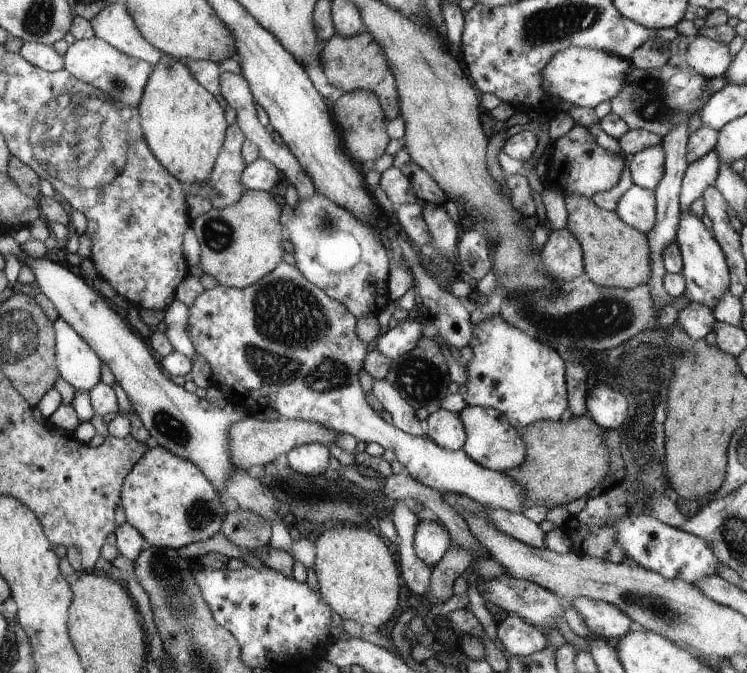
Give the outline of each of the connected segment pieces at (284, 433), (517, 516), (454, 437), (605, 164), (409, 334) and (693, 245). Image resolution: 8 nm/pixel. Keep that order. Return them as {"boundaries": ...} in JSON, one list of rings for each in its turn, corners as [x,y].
{"boundaries":[[[[247,416],[244,420],[237,422],[231,430],[231,450],[235,458],[236,466],[246,470],[250,466],[264,466],[274,462],[280,454],[287,454],[289,450],[302,446],[303,444],[318,443],[328,446],[336,444],[338,432],[328,430],[316,422],[310,420],[290,419],[283,421],[260,421],[254,417]]],[[[490,510],[488,515],[491,522],[500,530],[506,531],[512,538],[519,539],[531,547],[546,549],[544,540],[546,533],[538,526],[538,523],[528,519],[524,514],[508,512],[507,510]]],[[[444,408],[430,413],[424,423],[425,434],[438,446],[446,450],[457,451],[463,448],[467,440],[466,426],[463,419]]],[[[574,125],[565,136],[553,142],[544,185],[550,186],[554,192],[564,197],[568,194],[582,194],[592,198],[598,192],[614,188],[620,181],[626,164],[624,156],[602,148],[595,136],[583,126]]],[[[402,319],[396,327],[378,335],[375,350],[393,361],[407,352],[412,352],[422,337],[422,325],[413,320]]],[[[688,210],[688,212],[680,212],[676,244],[683,260],[681,273],[686,280],[686,294],[691,301],[700,302],[711,309],[716,308],[720,298],[731,288],[730,265],[720,242],[713,237],[699,215]]]]}

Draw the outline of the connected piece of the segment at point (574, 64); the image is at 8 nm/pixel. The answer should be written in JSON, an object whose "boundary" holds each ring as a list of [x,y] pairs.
{"boundary":[[[568,46],[548,62],[547,68],[544,69],[543,87],[547,87],[548,94],[552,94],[552,98],[558,98],[560,102],[594,109],[600,102],[611,101],[627,88],[631,70],[631,59],[626,56],[600,49]]]}

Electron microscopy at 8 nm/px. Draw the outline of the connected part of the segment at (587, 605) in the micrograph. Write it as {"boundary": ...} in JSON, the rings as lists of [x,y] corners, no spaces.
{"boundary":[[[588,597],[570,598],[572,608],[584,616],[586,626],[596,632],[596,636],[606,638],[611,643],[619,641],[635,628],[631,618],[612,603]]]}

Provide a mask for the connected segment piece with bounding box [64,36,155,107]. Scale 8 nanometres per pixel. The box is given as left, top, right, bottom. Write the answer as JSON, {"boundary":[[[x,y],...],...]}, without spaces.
{"boundary":[[[96,36],[75,40],[69,45],[64,54],[64,69],[68,71],[68,74],[75,75],[76,78],[102,90],[106,99],[112,98],[111,100],[119,106],[136,107],[139,106],[143,98],[143,90],[150,80],[151,73],[155,70],[152,63],[124,54],[122,51],[116,50],[111,43]]]}

